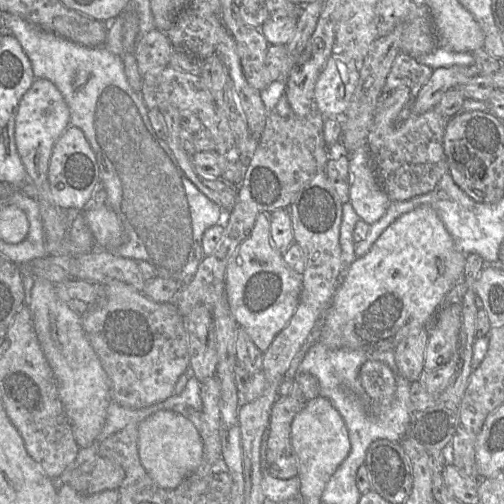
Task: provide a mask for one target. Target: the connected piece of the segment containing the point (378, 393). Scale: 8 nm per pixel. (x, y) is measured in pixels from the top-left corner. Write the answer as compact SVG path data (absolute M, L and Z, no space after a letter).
M368 360L360 369L361 384L370 399L380 406L389 405L397 389L392 370L384 363Z

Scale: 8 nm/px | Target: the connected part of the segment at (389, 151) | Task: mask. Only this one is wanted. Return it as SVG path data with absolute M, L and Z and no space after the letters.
M400 51L394 60L377 103L366 148L373 158L377 179L391 201L405 201L419 195L427 194L435 188L442 175L449 170L447 157L443 148L443 138L448 120L442 117L436 109L420 115L412 112L413 105L421 88L429 81L432 73L433 70L430 67Z

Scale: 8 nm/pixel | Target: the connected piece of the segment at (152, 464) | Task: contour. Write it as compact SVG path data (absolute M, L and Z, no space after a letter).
M159 410L138 425L138 452L142 466L164 489L178 487L203 462L203 441L194 423L184 414Z

